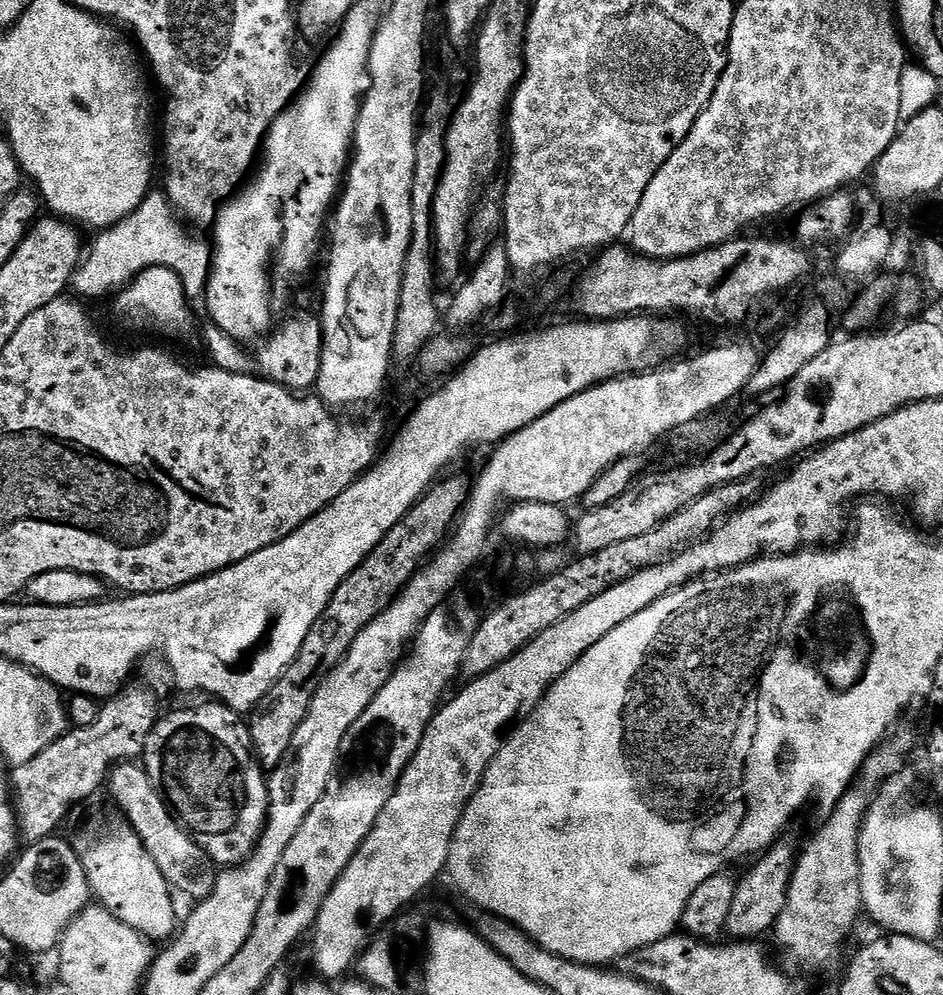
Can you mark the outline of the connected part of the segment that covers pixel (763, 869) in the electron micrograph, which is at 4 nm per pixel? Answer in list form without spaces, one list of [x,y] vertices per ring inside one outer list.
[[[781,838],[767,849],[750,871],[748,871],[736,883],[733,905],[730,906],[729,917],[725,931],[732,935],[733,939],[755,939],[759,935],[775,927],[776,920],[781,916],[786,906],[786,898],[790,878],[792,877],[795,864],[798,859],[798,846]]]

